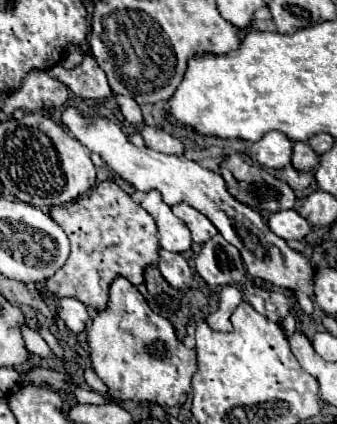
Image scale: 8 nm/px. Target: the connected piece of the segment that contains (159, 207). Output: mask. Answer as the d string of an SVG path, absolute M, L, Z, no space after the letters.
M148 191L146 199L140 205L154 217L154 221L158 225L158 235L160 235L162 249L174 251L174 253L184 253L184 251L190 249L190 245L192 245L190 229L162 201L160 191Z

